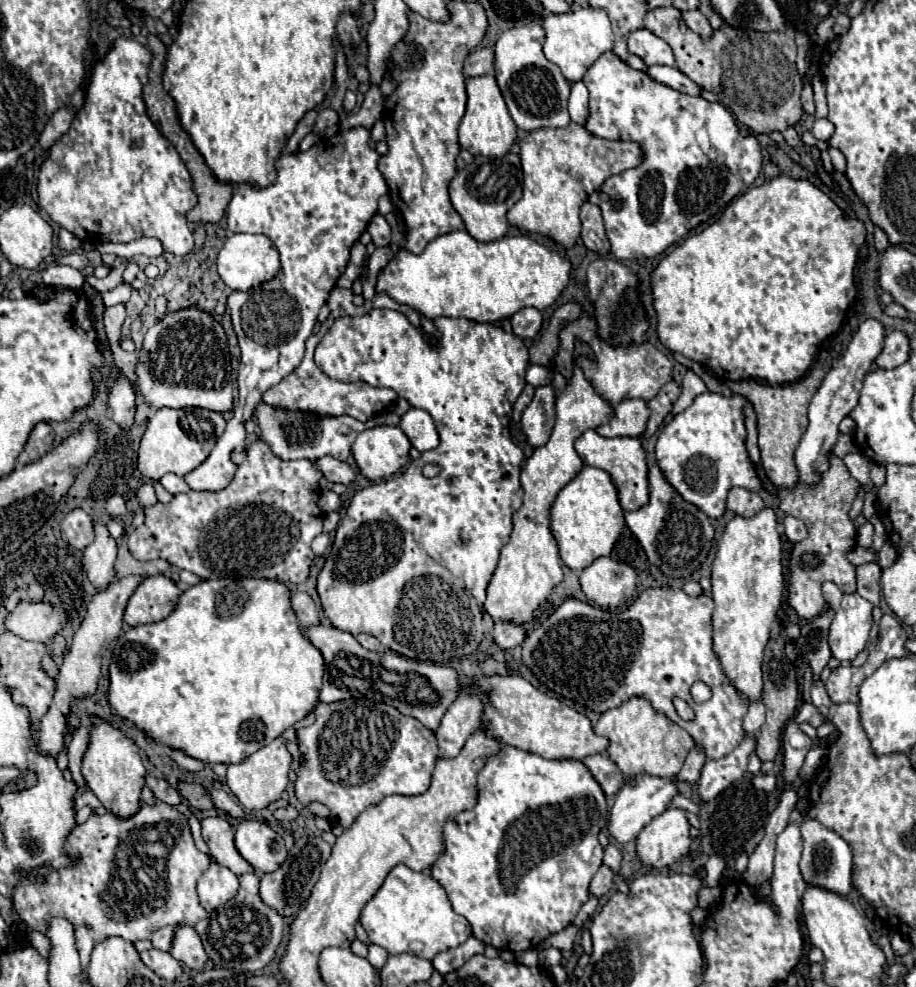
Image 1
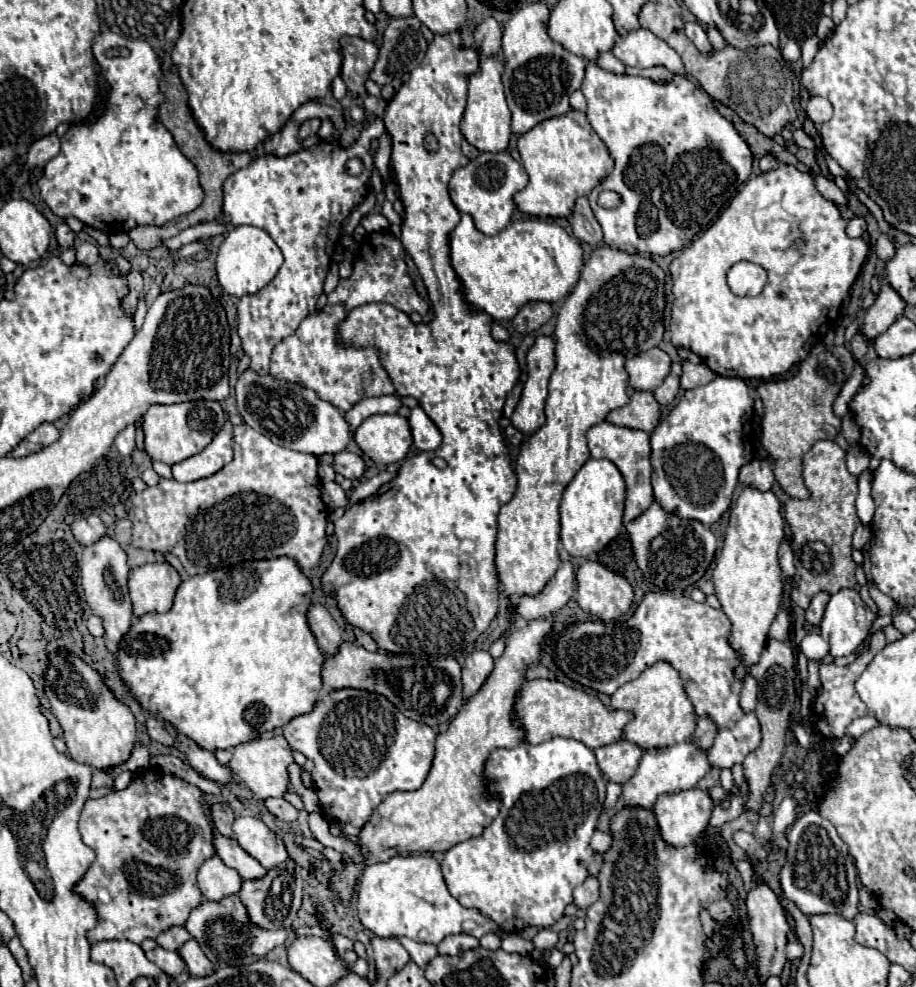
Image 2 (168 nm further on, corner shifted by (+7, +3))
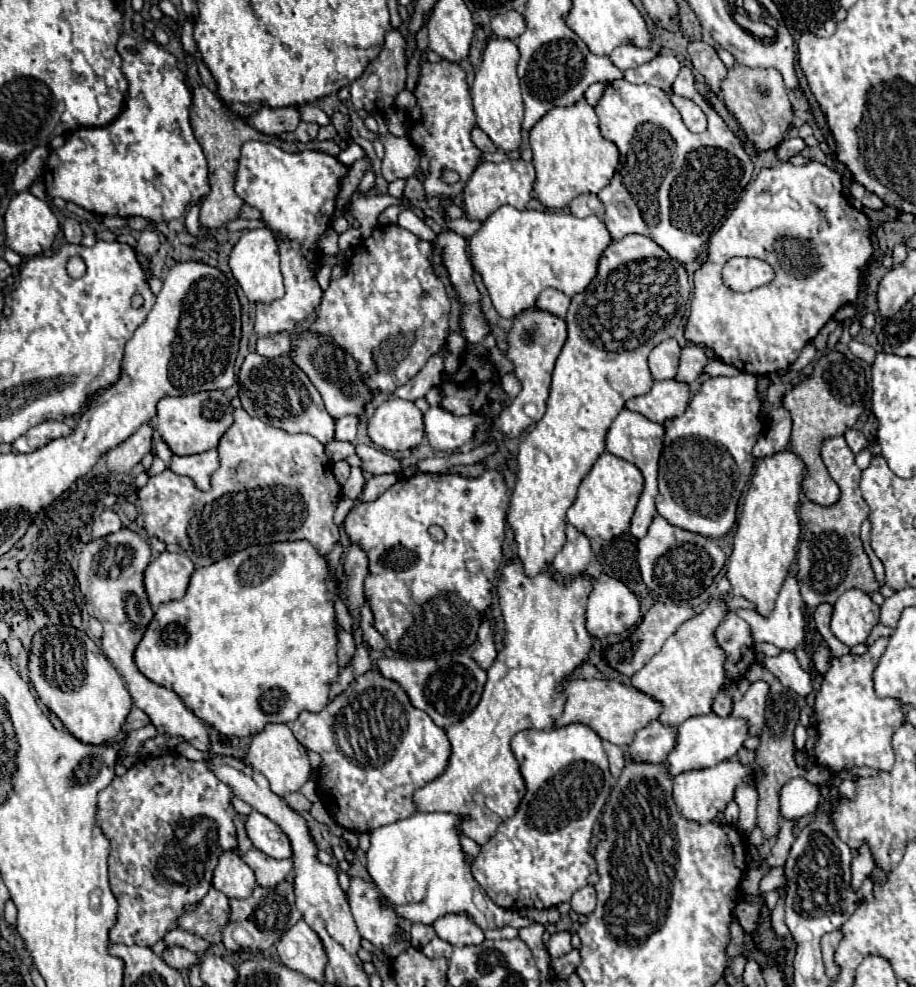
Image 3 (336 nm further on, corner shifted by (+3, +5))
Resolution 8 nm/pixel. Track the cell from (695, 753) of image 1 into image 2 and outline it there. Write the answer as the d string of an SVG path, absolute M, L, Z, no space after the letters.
M700 717L698 723L696 723L696 731L694 731L692 743L694 743L698 749L706 751L706 749L712 747L712 741L714 741L716 733L718 733L716 725L712 725L712 721L708 721L708 717Z

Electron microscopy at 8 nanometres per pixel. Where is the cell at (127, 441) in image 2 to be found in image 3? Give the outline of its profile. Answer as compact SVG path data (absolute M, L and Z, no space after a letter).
M146 423L132 437L128 437L124 443L116 445L114 449L110 449L106 453L106 467L108 467L108 471L112 471L112 473L126 473L136 463L140 463L140 459L146 453L150 453L152 435L154 435L154 427L150 423Z

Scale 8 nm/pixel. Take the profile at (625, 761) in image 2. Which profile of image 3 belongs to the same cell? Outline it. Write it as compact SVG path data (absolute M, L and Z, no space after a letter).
M656 721L636 733L636 739L628 747L626 755L628 759L662 763L674 747L676 747L676 727Z

